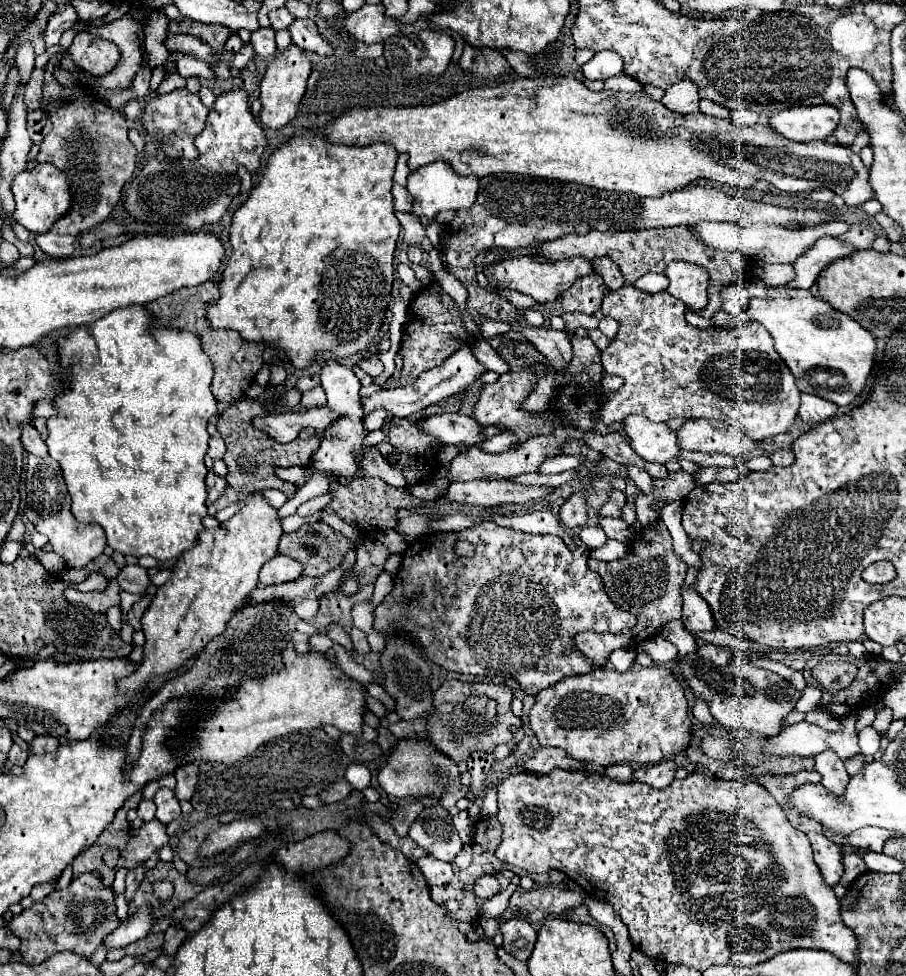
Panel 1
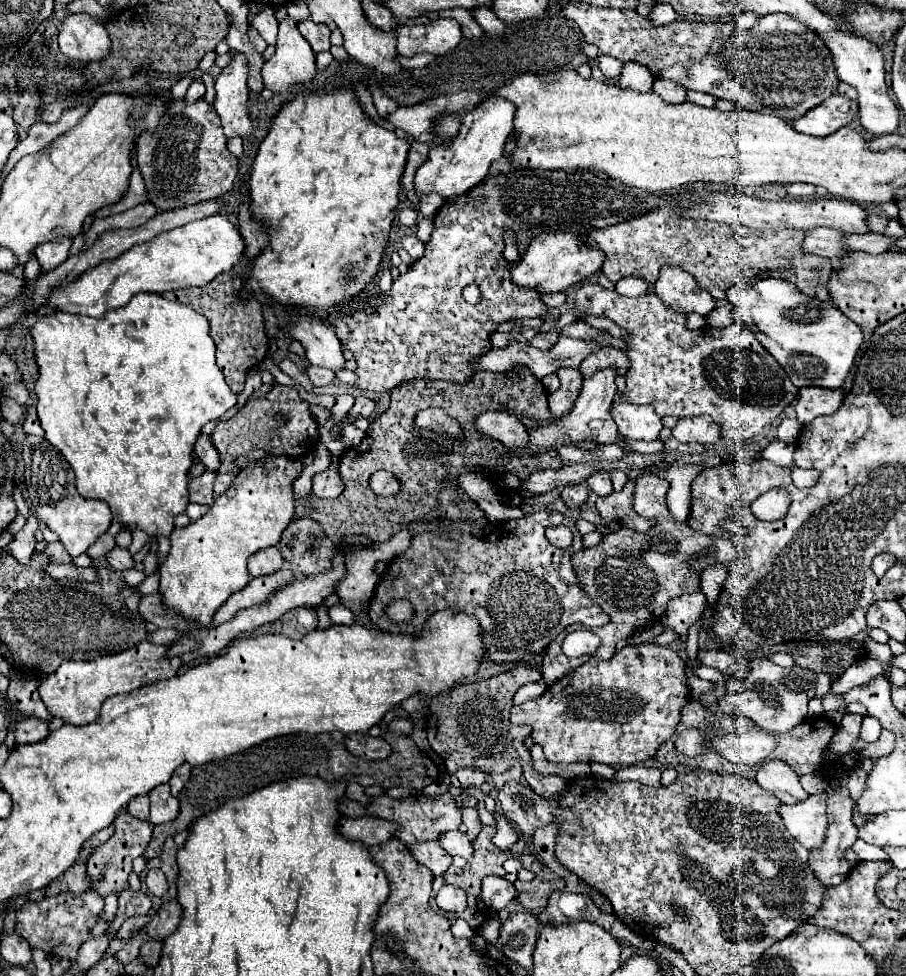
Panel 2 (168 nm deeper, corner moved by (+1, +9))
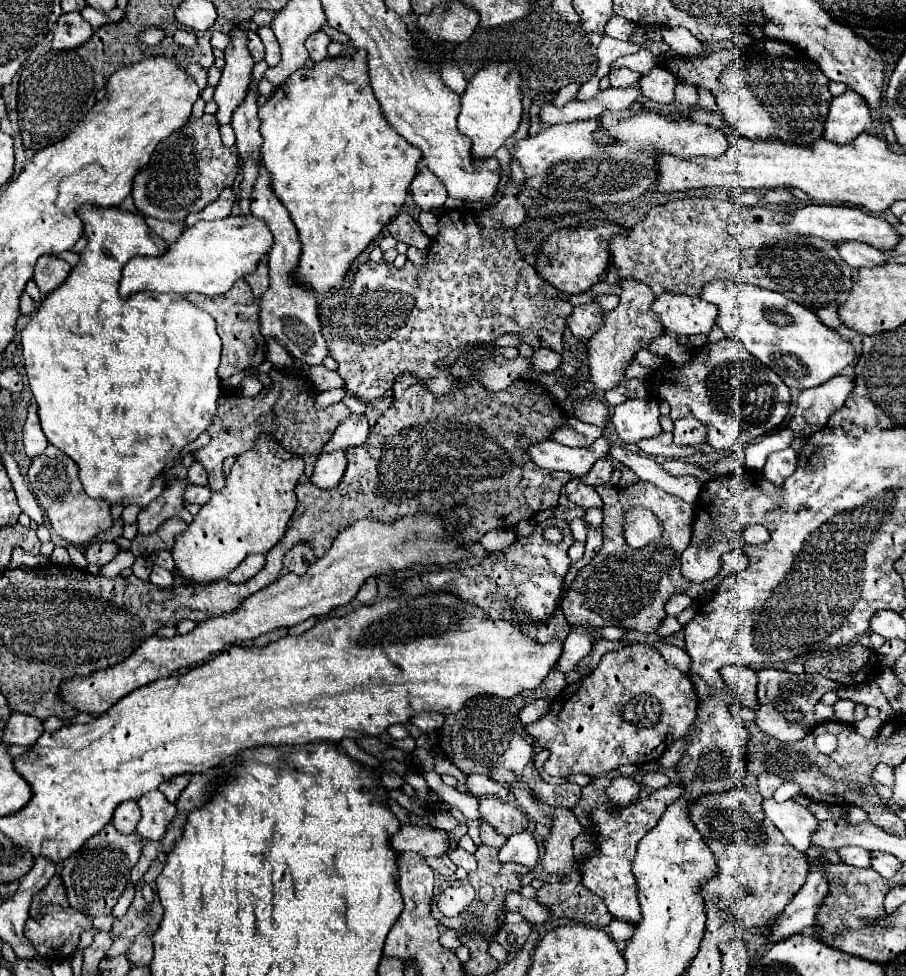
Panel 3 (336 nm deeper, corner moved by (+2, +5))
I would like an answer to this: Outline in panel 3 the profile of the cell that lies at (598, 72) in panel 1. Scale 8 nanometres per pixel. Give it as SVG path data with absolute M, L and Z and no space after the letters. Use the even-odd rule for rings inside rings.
M615 69L609 75L609 83L613 87L629 87L629 85L635 85L639 77L641 75L635 73L635 71L631 71L631 69Z

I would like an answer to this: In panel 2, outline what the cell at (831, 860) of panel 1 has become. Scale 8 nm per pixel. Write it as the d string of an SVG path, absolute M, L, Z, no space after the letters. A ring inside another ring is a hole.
M826 793L810 795L796 805L780 805L780 815L786 829L810 851L816 851L826 841Z

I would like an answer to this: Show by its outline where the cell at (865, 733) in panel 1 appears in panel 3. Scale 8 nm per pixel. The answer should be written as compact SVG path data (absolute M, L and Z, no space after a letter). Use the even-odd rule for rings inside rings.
M865 717L865 719L861 719L861 721L855 723L855 731L861 737L867 737L869 739L869 737L877 735L877 731L881 729L881 725L883 725L883 721L879 717Z

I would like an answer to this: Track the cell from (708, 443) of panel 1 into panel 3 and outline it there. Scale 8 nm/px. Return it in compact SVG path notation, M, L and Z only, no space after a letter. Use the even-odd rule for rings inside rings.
M693 417L677 419L673 437L677 445L699 445L705 441L705 425Z

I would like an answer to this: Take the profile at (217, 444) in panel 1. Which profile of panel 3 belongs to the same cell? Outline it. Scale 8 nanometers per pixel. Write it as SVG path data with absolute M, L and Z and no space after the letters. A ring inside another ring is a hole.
M193 463L187 471L187 481L193 485L207 485L207 471L199 463Z

